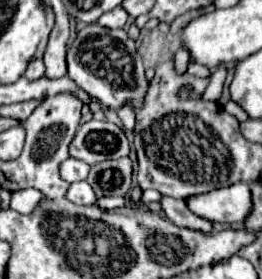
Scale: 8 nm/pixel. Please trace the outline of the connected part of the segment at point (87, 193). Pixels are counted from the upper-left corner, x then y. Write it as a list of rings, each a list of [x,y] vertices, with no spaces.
[[[77,181],[77,183],[71,183],[69,189],[67,189],[67,199],[71,203],[77,203],[77,205],[93,205],[95,203],[95,193],[93,189],[89,187],[87,181]]]

